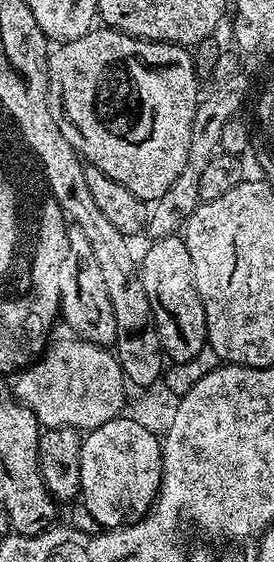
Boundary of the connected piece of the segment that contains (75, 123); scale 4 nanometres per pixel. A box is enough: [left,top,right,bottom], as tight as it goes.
[48,25,198,201]

